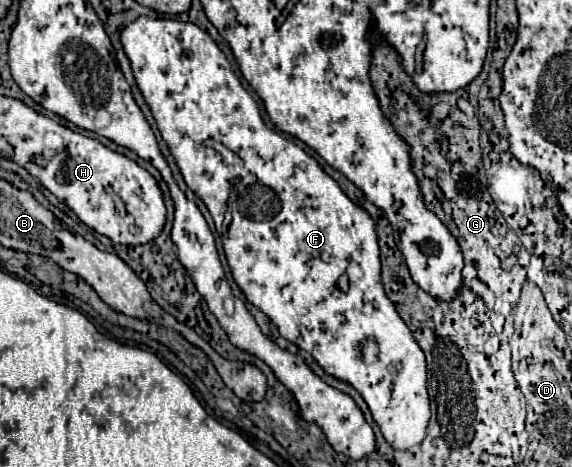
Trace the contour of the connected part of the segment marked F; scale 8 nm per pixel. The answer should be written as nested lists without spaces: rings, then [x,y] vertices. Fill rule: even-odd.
[[[140,16],[130,26],[126,26],[122,30],[122,46],[124,46],[126,56],[130,58],[136,84],[138,84],[146,104],[150,106],[150,110],[152,110],[152,114],[156,118],[158,130],[160,130],[164,142],[168,144],[172,156],[176,158],[176,164],[178,164],[178,168],[180,168],[188,188],[206,204],[206,208],[210,210],[210,214],[214,218],[216,232],[222,236],[222,244],[224,244],[224,252],[226,252],[226,258],[228,258],[228,266],[232,270],[232,276],[234,276],[236,284],[244,292],[246,300],[250,304],[254,304],[258,310],[262,310],[278,326],[278,332],[286,340],[290,340],[290,342],[298,344],[302,350],[310,352],[314,356],[314,360],[330,376],[352,384],[362,394],[362,398],[370,406],[374,422],[380,426],[386,442],[394,450],[408,450],[408,448],[420,444],[424,440],[424,436],[426,436],[426,428],[428,428],[428,422],[430,422],[430,398],[428,398],[428,390],[426,390],[426,360],[424,360],[424,352],[420,352],[420,346],[414,340],[412,332],[408,330],[404,320],[398,316],[394,304],[390,302],[390,298],[386,296],[386,292],[382,288],[382,280],[380,280],[380,250],[378,250],[378,238],[376,238],[376,224],[370,218],[370,214],[364,208],[360,208],[358,204],[354,204],[344,194],[344,190],[338,186],[338,182],[332,180],[310,154],[306,154],[300,146],[296,146],[294,142],[286,140],[278,132],[270,130],[262,122],[262,114],[258,110],[256,100],[242,88],[240,80],[236,78],[236,74],[230,68],[230,62],[226,60],[226,56],[222,54],[222,50],[216,46],[216,42],[212,40],[212,36],[208,32],[200,30],[196,24],[190,24],[190,22],[176,22],[176,20],[168,20],[168,18],[152,20],[152,18]],[[232,178],[238,178],[238,182],[240,182],[238,184],[238,200],[236,200],[236,204],[228,202],[228,198],[230,198],[230,180]],[[342,276],[348,278],[348,290],[340,290],[338,288],[338,280]],[[366,338],[372,338],[380,346],[378,362],[376,364],[364,364],[362,362],[360,342],[366,340]]]

